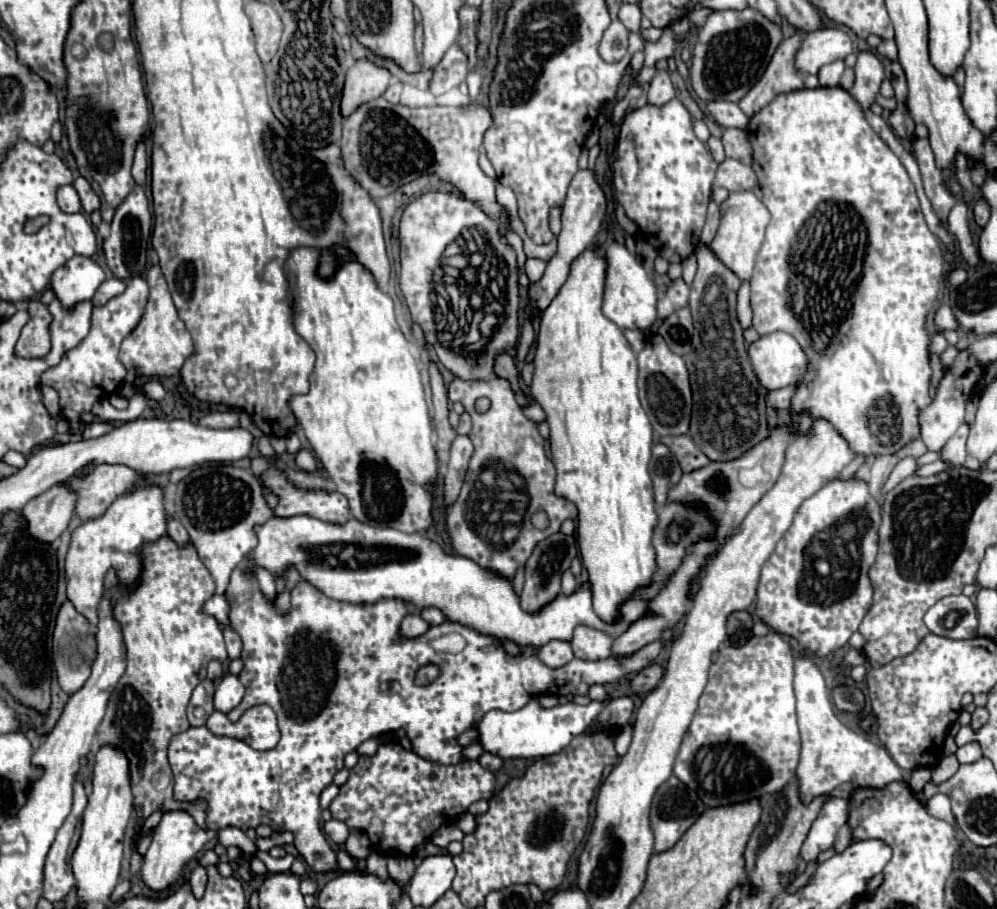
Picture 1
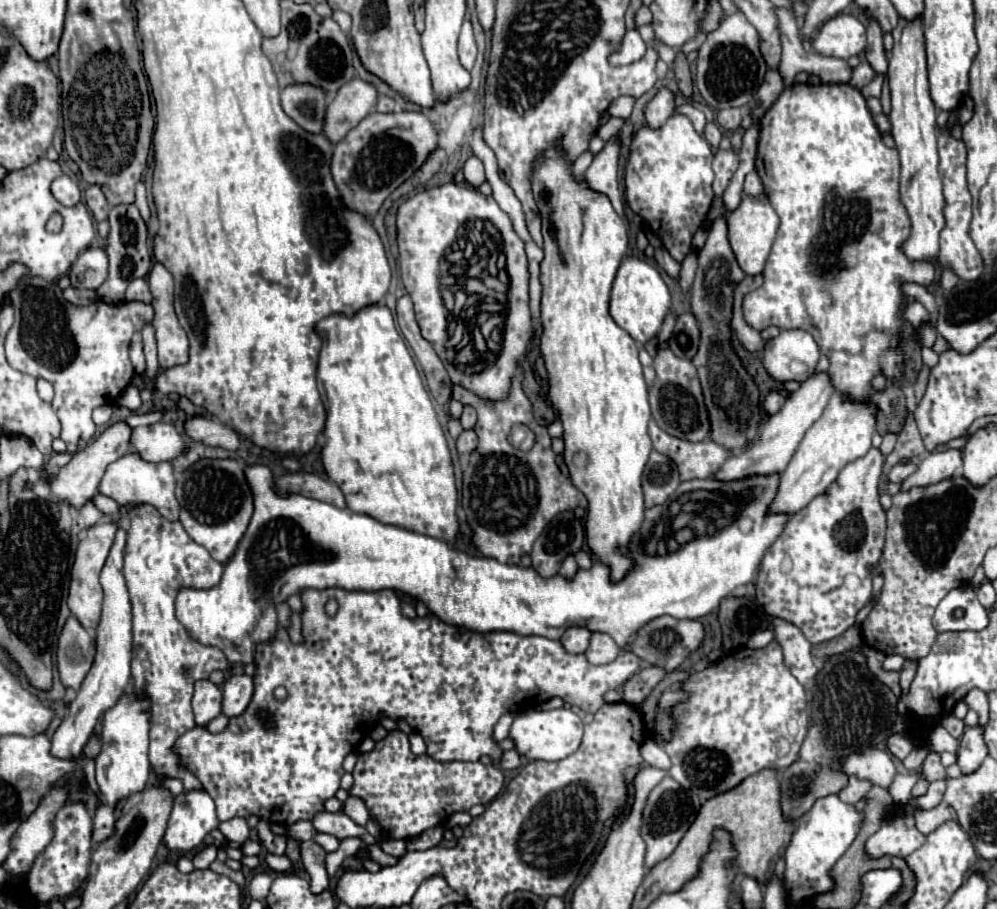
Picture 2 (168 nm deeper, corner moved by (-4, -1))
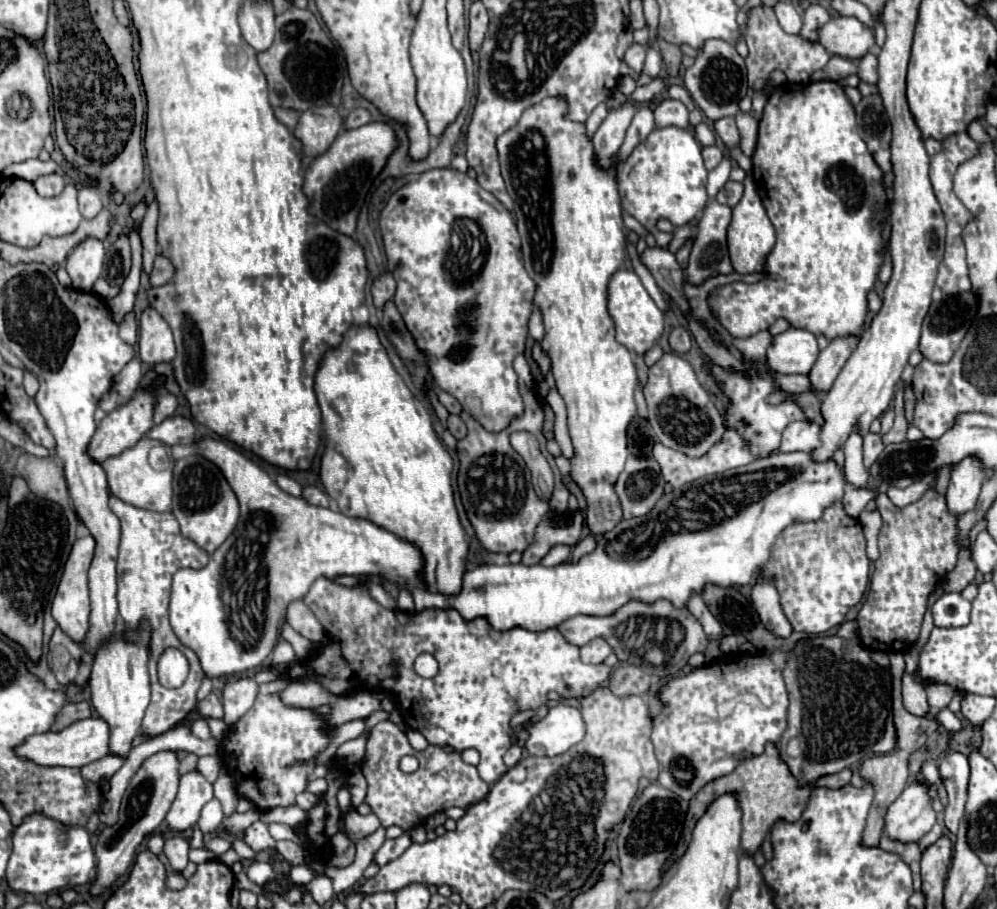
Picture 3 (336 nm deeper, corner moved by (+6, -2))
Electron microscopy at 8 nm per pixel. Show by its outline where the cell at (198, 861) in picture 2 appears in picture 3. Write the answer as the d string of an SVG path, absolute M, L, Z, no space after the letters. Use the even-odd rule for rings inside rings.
M171 837L171 839L167 839L165 841L165 845L163 845L163 853L165 853L165 857L169 859L169 865L173 867L173 869L185 869L185 865L187 865L187 853L189 853L189 843L185 841L185 839L181 839L181 837Z

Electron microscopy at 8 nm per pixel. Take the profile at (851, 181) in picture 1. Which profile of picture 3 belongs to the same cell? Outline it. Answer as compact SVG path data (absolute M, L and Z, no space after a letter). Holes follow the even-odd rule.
M811 81L811 83L783 83L779 87L773 89L771 97L767 99L765 111L763 111L763 119L759 121L759 139L757 139L757 149L753 155L753 181L757 187L757 193L763 199L763 205L767 209L767 215L777 231L777 243L773 247L773 251L767 257L765 263L765 271L767 277L759 283L751 283L747 287L731 287L729 285L721 285L713 291L713 295L709 295L709 309L713 311L713 317L717 317L717 321L729 331L731 337L749 337L755 335L763 329L769 329L773 325L775 319L785 317L793 327L797 329L807 329L815 335L827 335L827 339L835 339L835 337L847 337L847 335L859 335L863 329L863 321L867 317L867 293L873 289L875 281L877 281L877 271L881 267L881 221L887 219L887 211L885 211L885 203L887 203L887 191L883 187L883 171L877 167L877 163L873 161L871 153L867 151L867 145L861 141L859 133L857 133L857 121L855 121L855 109L849 103L849 99L843 93L843 87L835 81Z

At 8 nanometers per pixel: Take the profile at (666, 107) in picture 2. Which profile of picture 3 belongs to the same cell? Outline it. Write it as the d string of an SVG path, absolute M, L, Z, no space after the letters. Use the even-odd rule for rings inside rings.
M545 97L541 103L527 107L517 127L511 127L509 131L505 131L505 135L501 135L501 139L497 139L497 153L507 193L515 205L525 269L537 283L535 305L541 309L545 325L541 347L551 357L555 385L565 399L569 413L569 435L575 447L575 457L571 459L571 477L585 493L587 525L591 533L603 535L621 521L621 505L613 491L613 485L629 457L627 425L637 413L633 397L637 371L633 365L633 357L621 343L615 341L615 323L607 311L609 279L625 261L623 207L617 191L615 169L619 161L625 161L631 151L647 139L647 135L655 129L655 121L653 111L649 107L641 107L627 129L623 145L613 157L613 167L603 169L597 165L597 155L593 149L593 141L587 135L585 123L573 123L565 117L567 111L569 105L561 97Z

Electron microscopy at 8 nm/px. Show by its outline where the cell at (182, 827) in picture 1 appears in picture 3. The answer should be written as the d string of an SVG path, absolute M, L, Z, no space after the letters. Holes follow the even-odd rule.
M195 769L181 777L179 793L167 813L167 823L173 831L185 831L193 827L207 801L213 799L213 785Z

